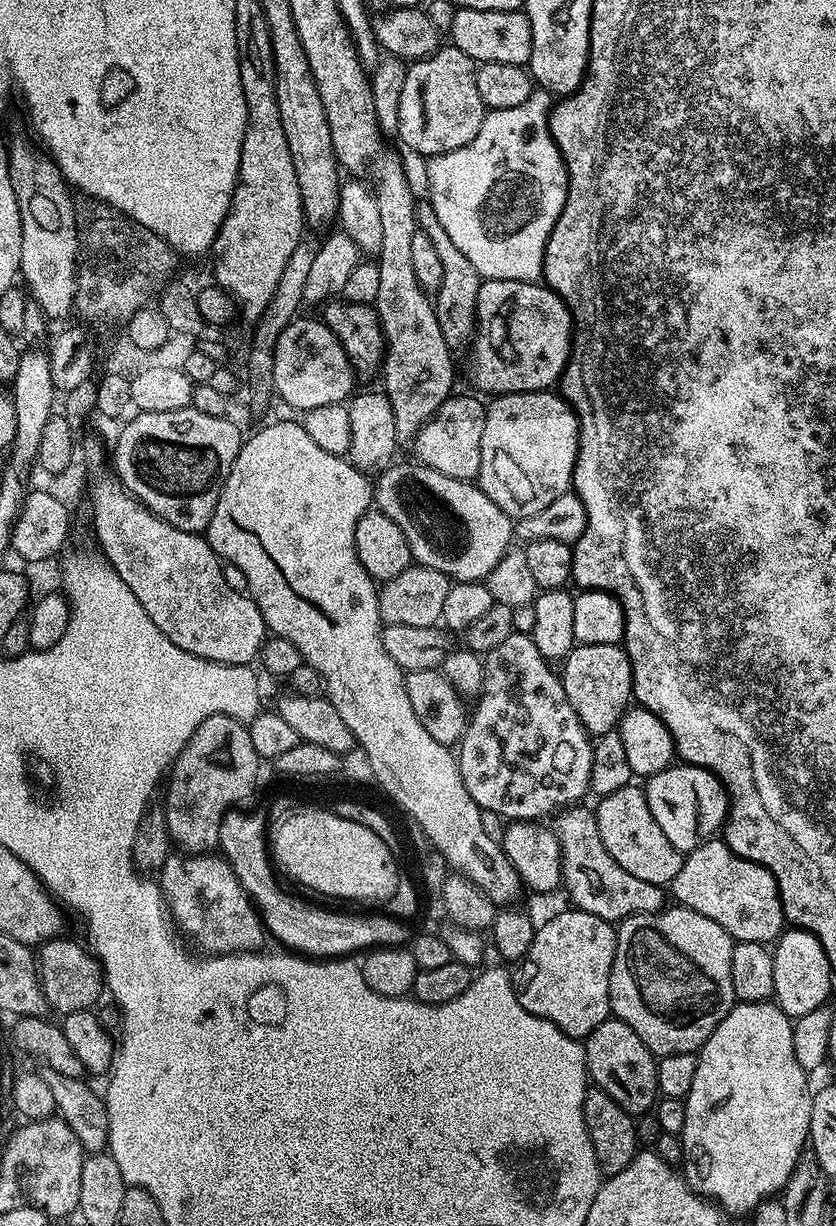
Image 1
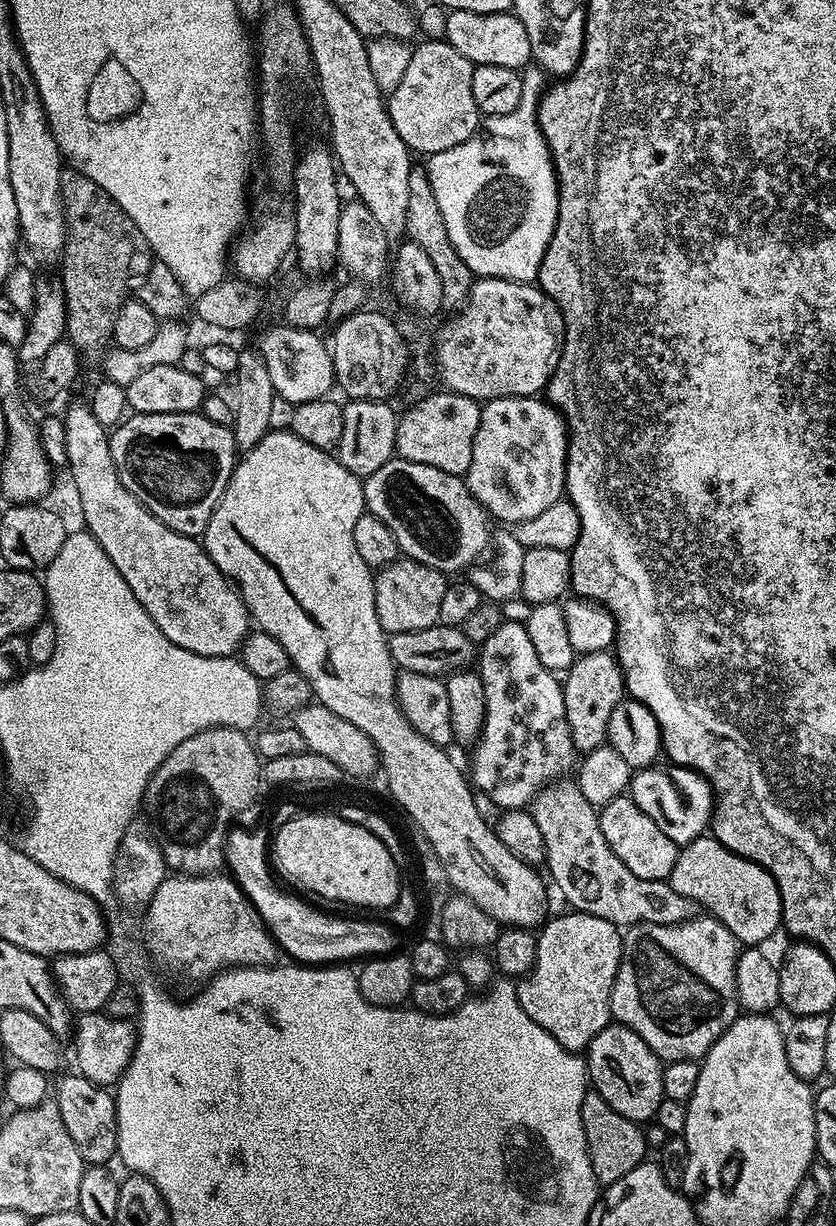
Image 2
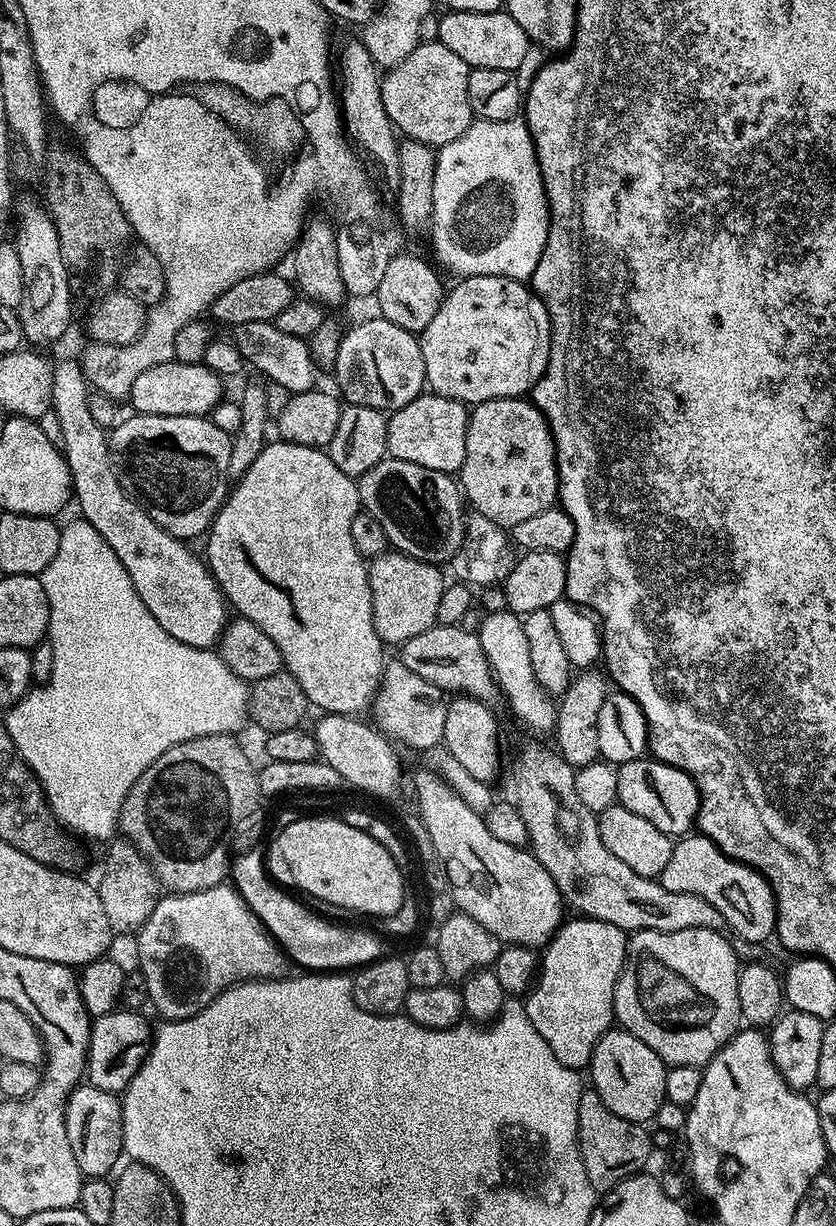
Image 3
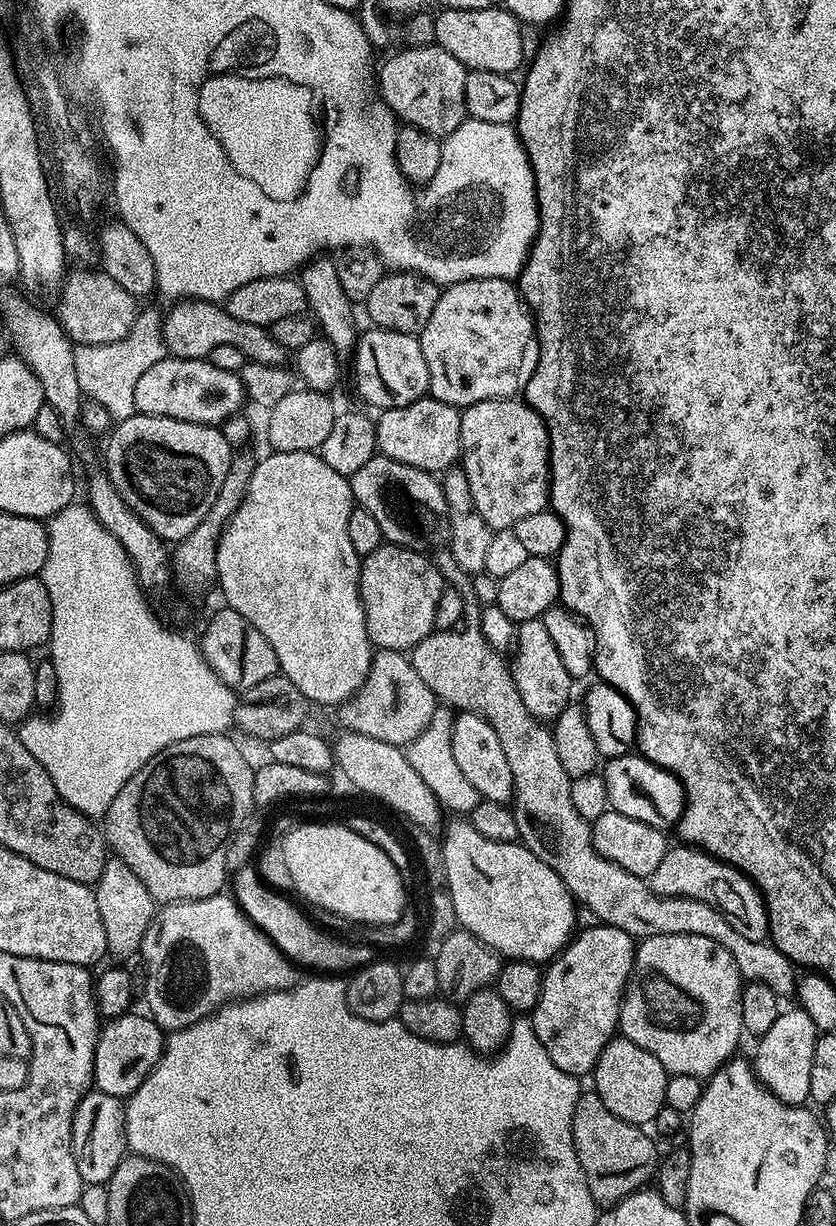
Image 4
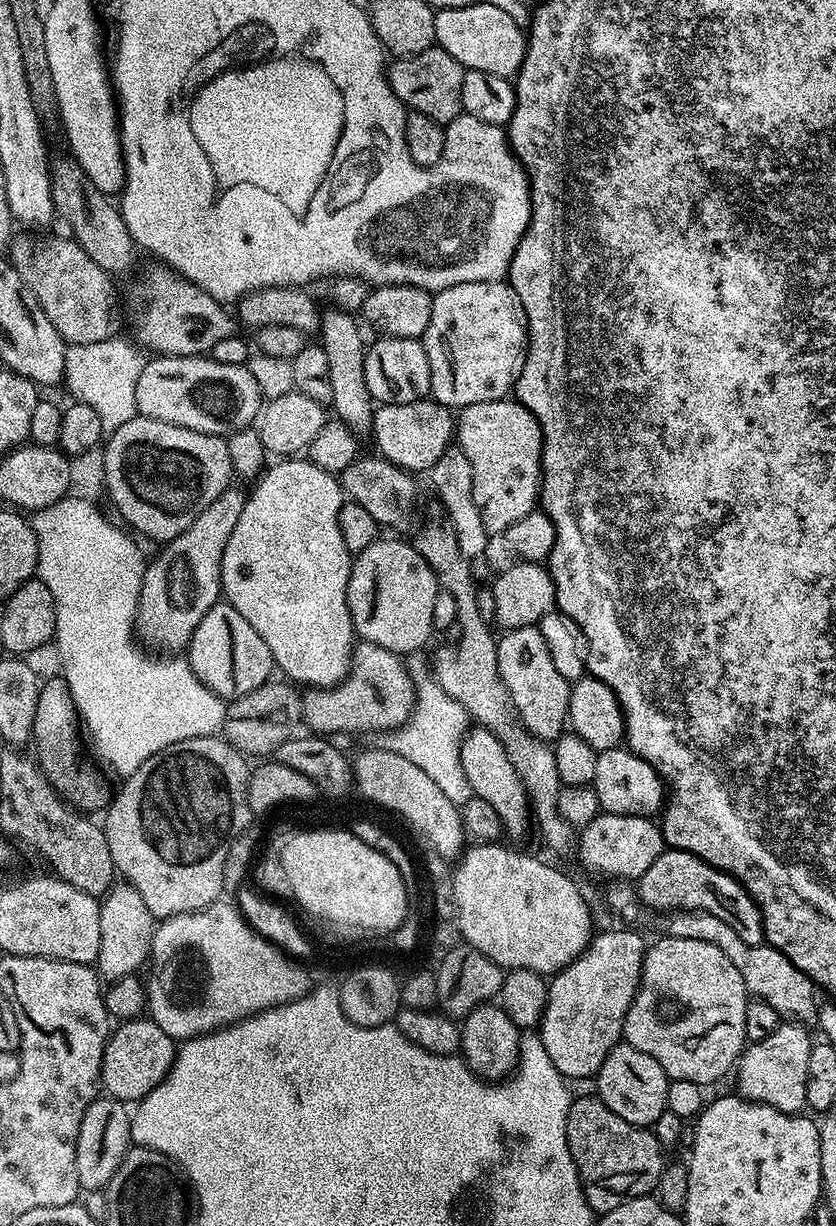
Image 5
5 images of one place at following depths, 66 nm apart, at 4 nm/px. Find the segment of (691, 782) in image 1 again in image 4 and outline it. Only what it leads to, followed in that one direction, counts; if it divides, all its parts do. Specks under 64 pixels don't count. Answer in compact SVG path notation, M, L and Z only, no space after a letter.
M639 754L613 756L603 768L602 775L606 782L608 806L611 811L626 814L626 818L646 822L646 826L661 830L675 829L679 825L680 816L684 812L684 787L673 772L667 772Z

